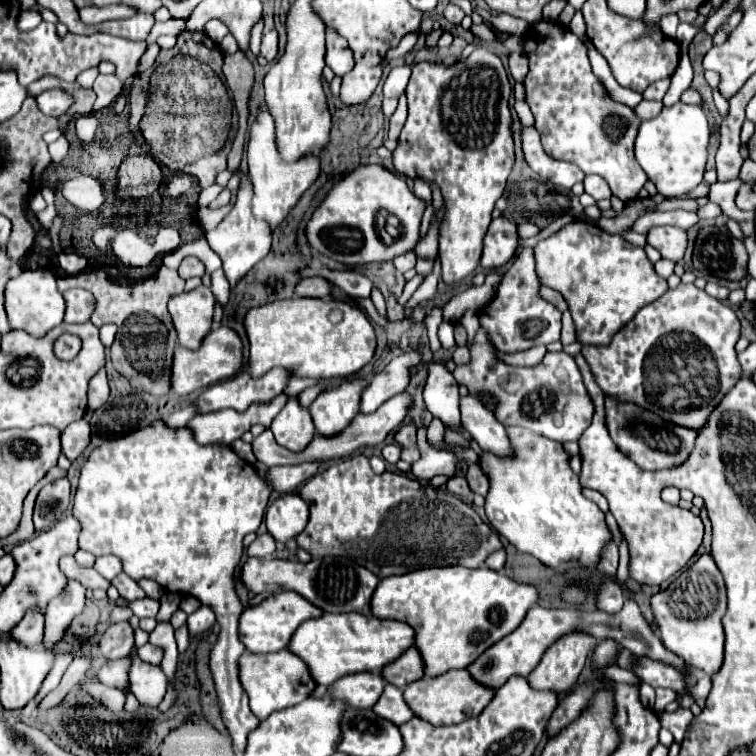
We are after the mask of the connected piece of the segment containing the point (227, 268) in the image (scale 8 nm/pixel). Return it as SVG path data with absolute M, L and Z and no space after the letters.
M240 173L240 177L242 177L242 183L240 183L240 191L238 191L238 199L236 199L234 209L230 211L230 215L226 215L226 219L214 231L210 231L206 235L210 249L222 259L222 269L224 269L224 275L230 283L230 289L234 289L238 285L238 281L242 277L246 277L246 273L268 255L270 245L272 245L270 229L260 219L254 219L254 215L250 211L252 183L244 173Z

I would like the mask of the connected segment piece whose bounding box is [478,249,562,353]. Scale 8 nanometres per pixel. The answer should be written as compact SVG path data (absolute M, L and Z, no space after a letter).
M522 249L518 253L518 257L514 259L514 263L504 271L494 299L486 305L486 309L482 313L478 313L480 325L486 331L490 331L492 343L502 353L518 353L518 351L526 351L534 345L548 345L548 343L554 343L560 339L562 315L552 303L544 301L538 295L540 283L536 277L534 263L532 249Z

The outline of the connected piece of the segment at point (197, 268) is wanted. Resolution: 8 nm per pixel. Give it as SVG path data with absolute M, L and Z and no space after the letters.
M184 257L178 269L178 275L182 279L190 279L190 277L202 277L204 275L204 263L198 257Z

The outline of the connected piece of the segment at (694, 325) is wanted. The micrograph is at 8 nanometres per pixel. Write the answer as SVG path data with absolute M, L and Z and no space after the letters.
M678 285L640 309L608 345L582 345L582 355L604 395L636 403L656 415L688 411L694 415L694 429L700 429L740 379L734 349L738 339L740 319L728 305L696 285Z

